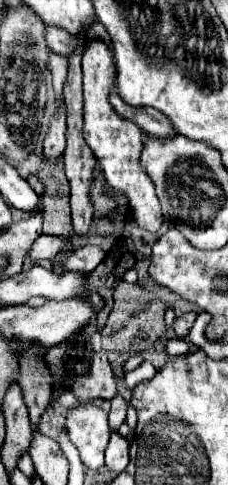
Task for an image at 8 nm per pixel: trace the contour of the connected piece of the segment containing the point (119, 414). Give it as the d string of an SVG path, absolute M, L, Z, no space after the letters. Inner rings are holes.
M117 395L111 399L111 411L109 411L109 427L113 431L119 429L119 425L125 421L125 413L127 413L127 401Z

